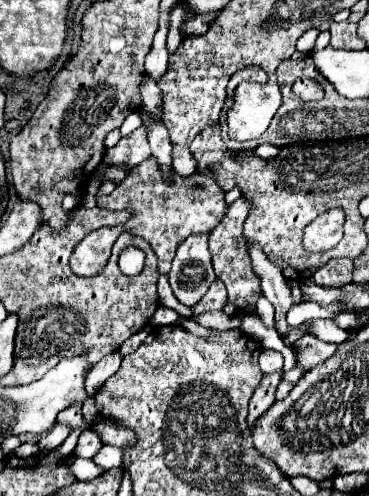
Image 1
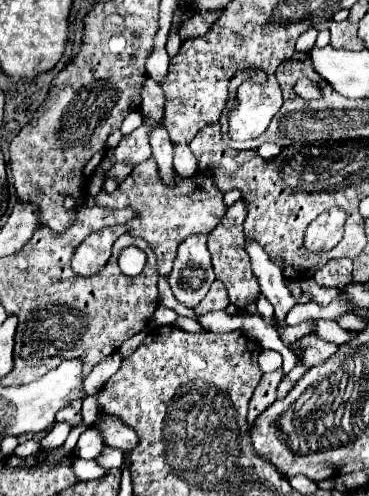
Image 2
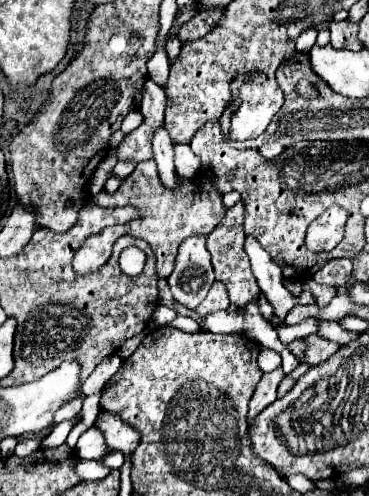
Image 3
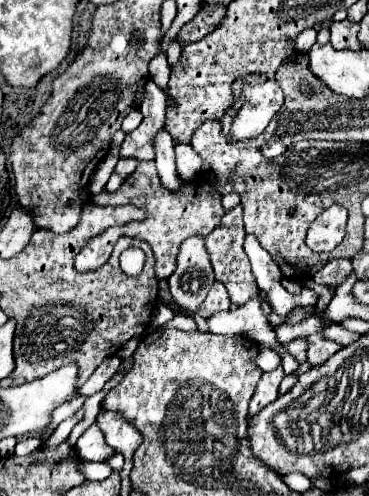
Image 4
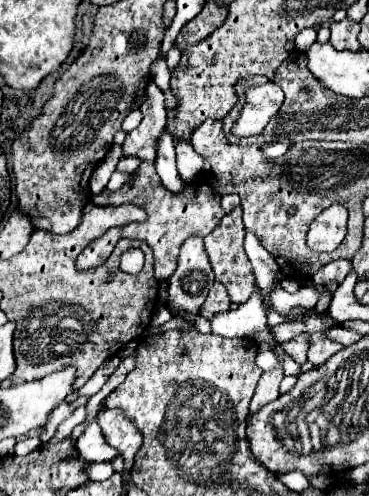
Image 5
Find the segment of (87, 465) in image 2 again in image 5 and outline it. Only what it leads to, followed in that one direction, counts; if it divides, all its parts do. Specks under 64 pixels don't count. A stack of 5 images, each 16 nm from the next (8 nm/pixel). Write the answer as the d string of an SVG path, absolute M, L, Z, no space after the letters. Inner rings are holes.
M94 462L94 464L88 466L86 472L88 472L88 478L90 480L108 480L114 474L114 466L108 464L108 462L106 464L96 464Z

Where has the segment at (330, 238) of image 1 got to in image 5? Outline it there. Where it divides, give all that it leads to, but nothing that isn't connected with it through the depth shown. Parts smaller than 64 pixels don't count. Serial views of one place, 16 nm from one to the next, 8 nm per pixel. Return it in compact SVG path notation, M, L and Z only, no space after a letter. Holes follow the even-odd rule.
M332 204L328 210L316 216L308 230L308 246L316 252L336 250L346 236L348 210L342 204Z

